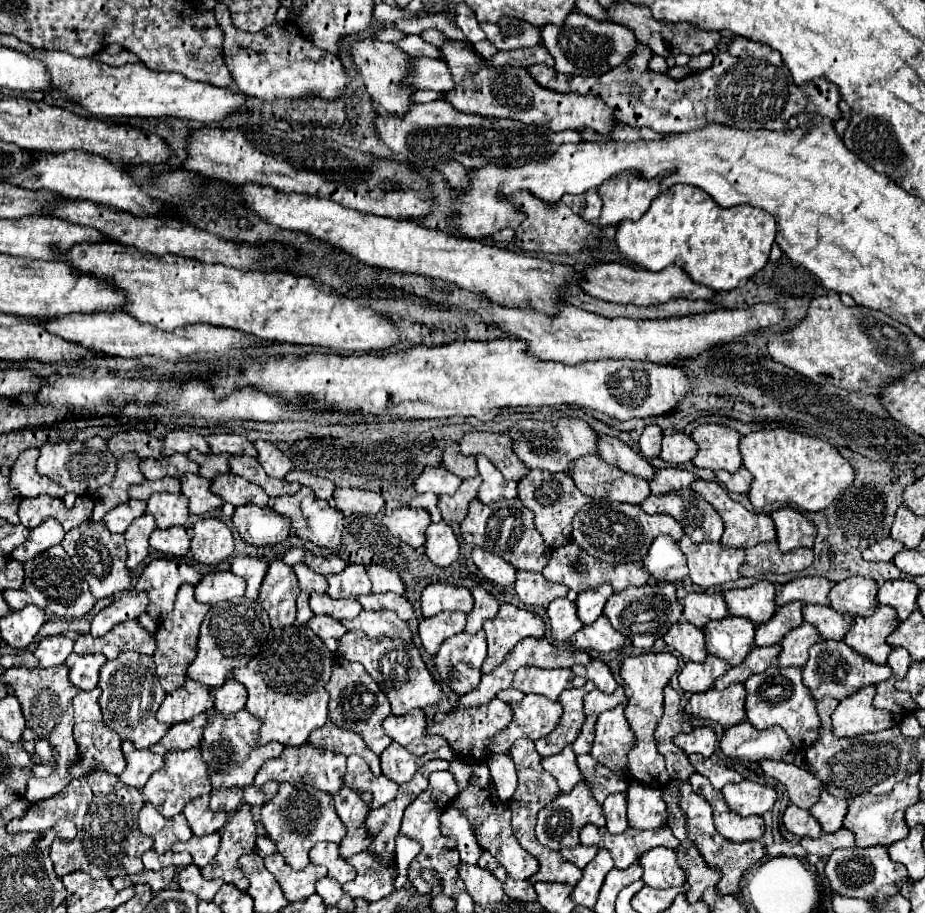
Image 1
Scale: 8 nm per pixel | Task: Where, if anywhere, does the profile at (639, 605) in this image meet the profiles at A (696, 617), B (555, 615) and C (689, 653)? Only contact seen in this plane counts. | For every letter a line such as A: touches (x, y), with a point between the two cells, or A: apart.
A: touches (682, 607)
B: apart
C: touches (671, 626)

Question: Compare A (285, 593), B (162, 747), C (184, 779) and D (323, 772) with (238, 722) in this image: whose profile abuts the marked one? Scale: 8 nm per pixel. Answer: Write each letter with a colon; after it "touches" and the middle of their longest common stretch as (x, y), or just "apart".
A: apart
B: touches (202, 729)
C: touches (206, 768)
D: touches (265, 762)

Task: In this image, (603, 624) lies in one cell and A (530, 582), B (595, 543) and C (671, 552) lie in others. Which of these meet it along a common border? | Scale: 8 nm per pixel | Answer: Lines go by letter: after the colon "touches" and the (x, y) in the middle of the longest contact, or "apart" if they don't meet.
A: apart
B: apart
C: apart

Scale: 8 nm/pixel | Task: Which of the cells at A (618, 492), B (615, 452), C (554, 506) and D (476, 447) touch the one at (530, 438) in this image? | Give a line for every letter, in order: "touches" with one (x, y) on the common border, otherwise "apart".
A: touches (579, 459)
B: touches (597, 444)
C: touches (549, 470)
D: touches (516, 454)

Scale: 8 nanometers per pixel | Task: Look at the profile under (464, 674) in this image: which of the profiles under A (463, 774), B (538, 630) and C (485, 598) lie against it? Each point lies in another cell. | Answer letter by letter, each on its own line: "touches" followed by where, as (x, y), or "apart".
A: apart
B: touches (486, 651)
C: touches (471, 633)

